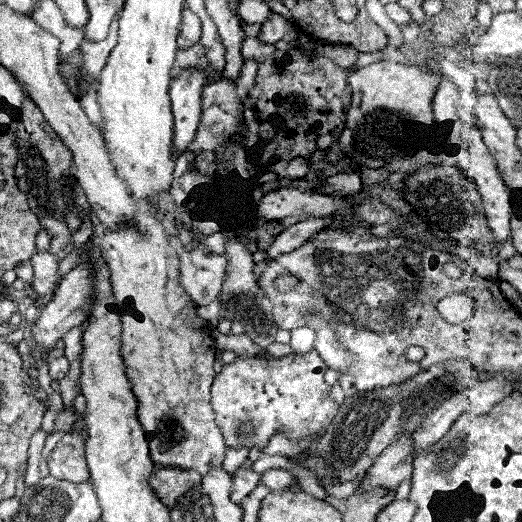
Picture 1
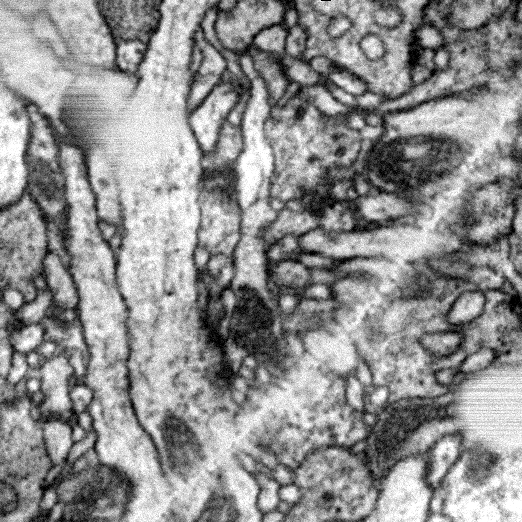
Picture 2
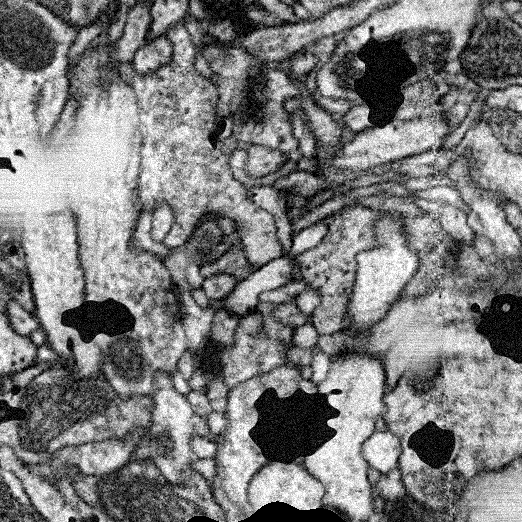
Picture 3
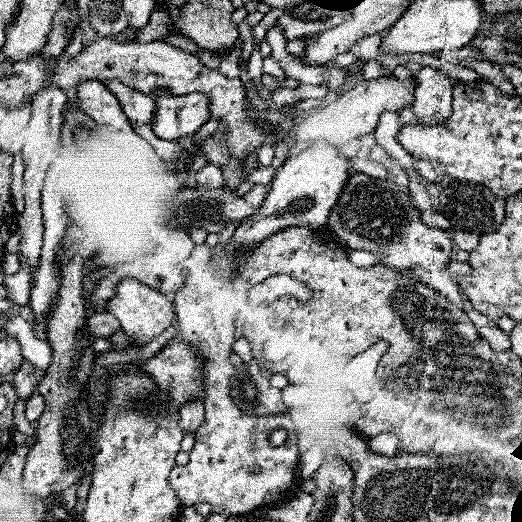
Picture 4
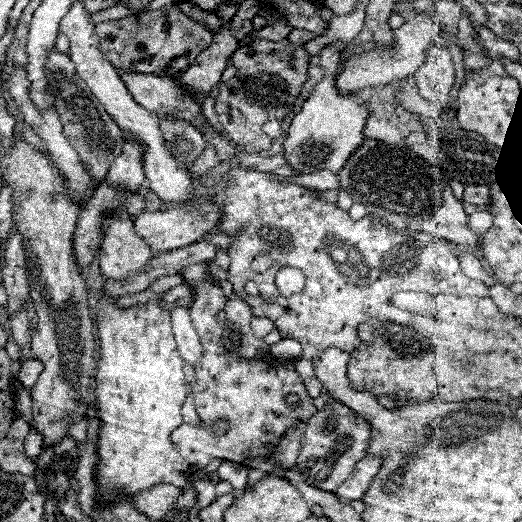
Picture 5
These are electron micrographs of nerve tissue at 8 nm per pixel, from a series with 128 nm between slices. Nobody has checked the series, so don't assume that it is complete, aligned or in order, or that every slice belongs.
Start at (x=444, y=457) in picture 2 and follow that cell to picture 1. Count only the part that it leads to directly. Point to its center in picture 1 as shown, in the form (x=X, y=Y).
(x=395, y=466)

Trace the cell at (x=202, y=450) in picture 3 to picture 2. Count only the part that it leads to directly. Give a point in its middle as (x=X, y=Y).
(x=272, y=521)

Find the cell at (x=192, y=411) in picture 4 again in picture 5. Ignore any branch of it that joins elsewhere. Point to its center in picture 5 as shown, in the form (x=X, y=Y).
(x=189, y=346)

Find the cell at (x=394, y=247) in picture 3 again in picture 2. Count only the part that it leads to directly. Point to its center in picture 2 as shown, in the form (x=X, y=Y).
(x=441, y=344)

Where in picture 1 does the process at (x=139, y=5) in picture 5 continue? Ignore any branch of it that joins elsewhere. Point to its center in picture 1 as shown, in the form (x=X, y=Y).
(x=190, y=32)

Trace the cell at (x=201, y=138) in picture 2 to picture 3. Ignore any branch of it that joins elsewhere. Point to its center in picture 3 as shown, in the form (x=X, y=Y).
(x=169, y=8)

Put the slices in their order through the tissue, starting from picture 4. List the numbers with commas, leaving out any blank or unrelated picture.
4, 5, 1, 2, 3

